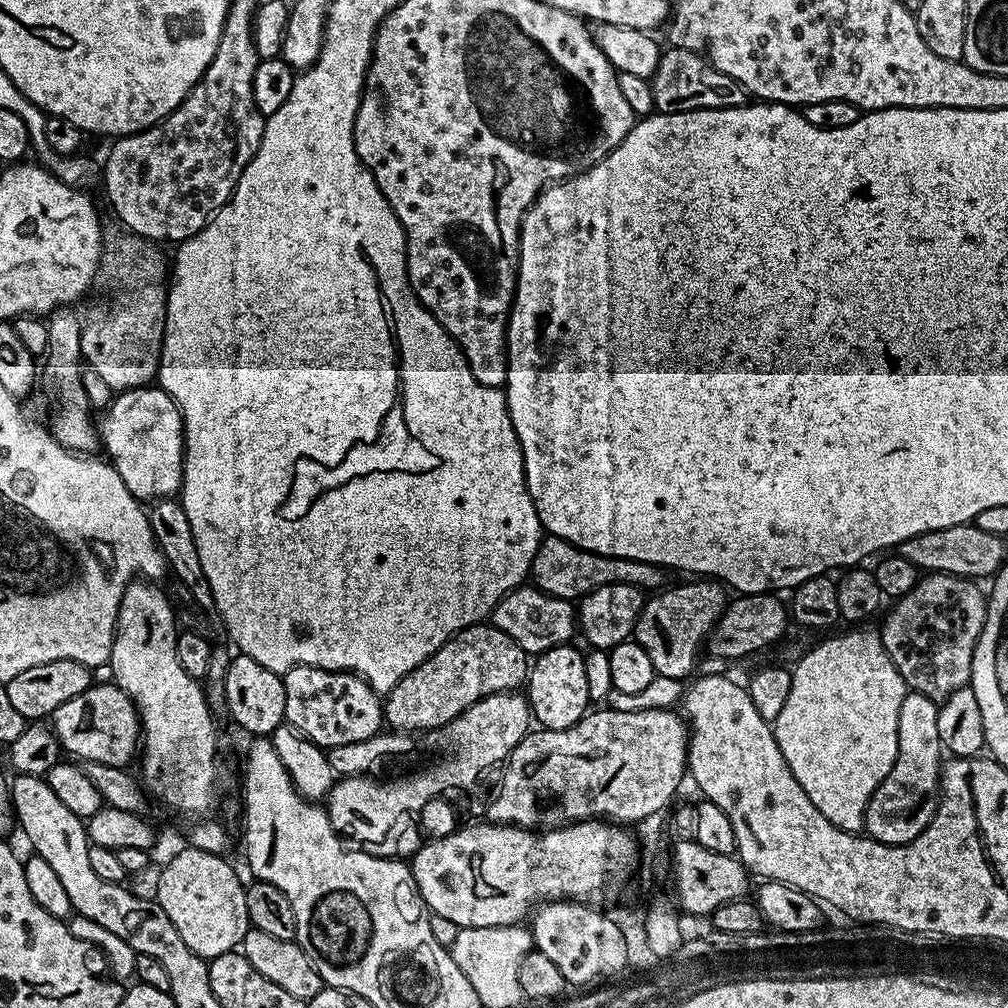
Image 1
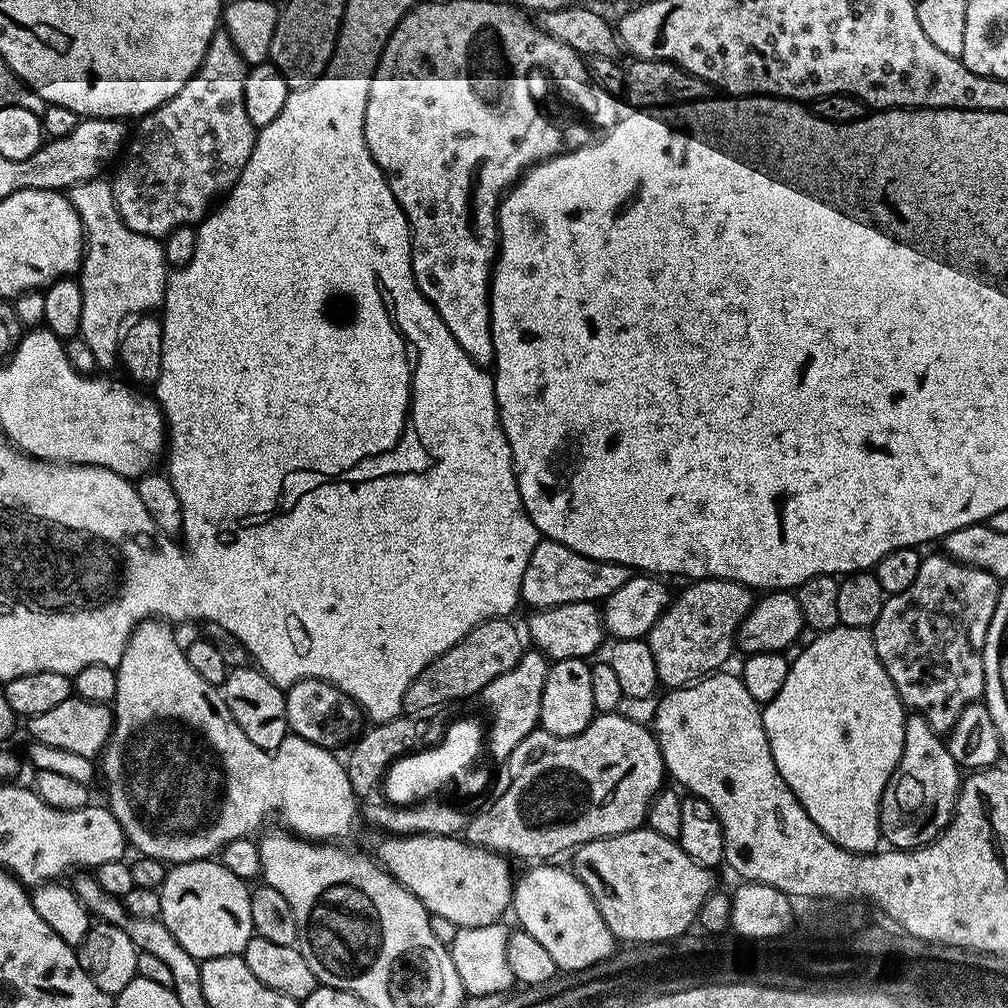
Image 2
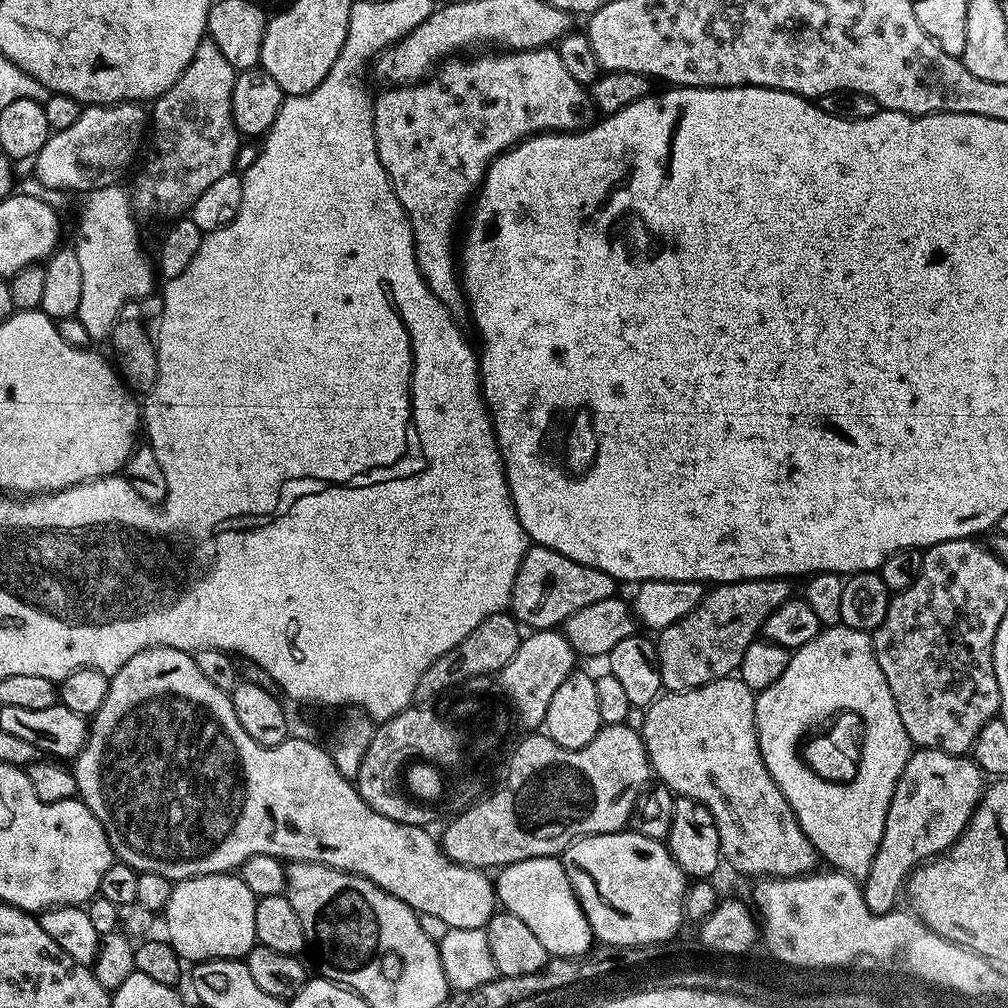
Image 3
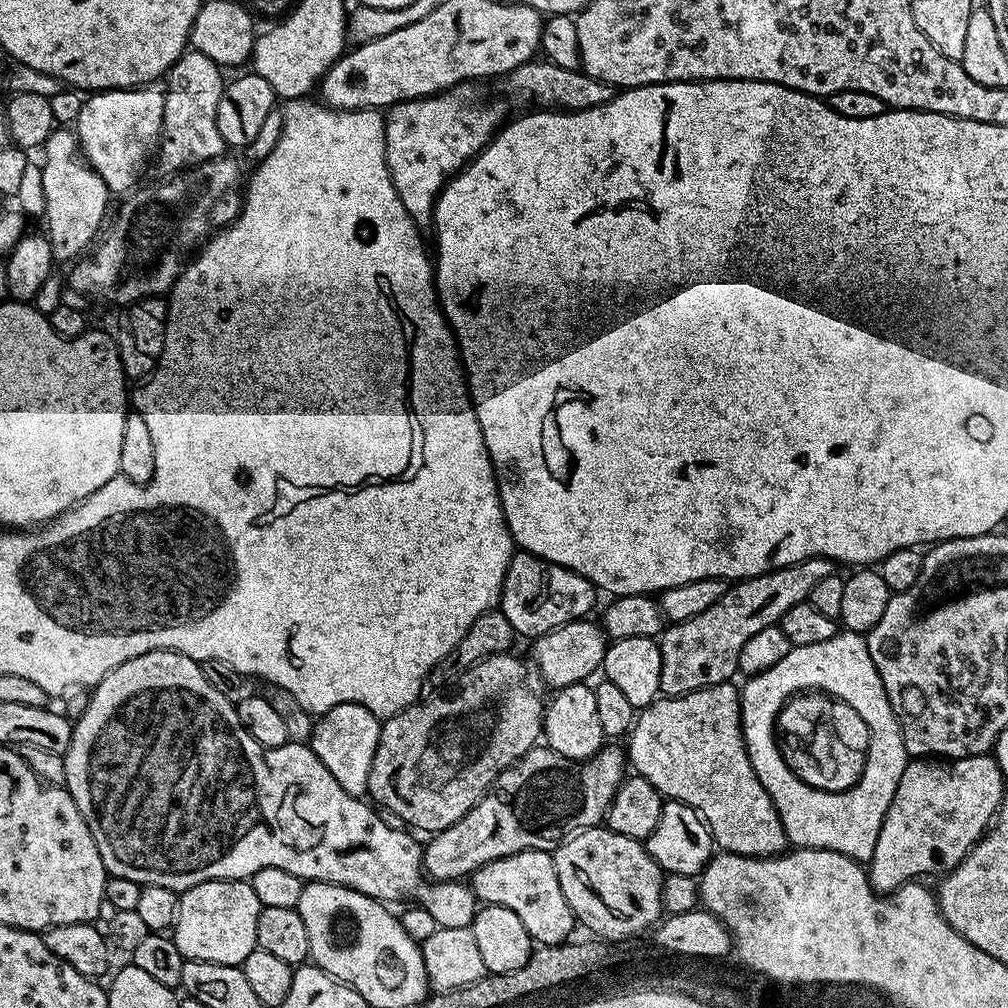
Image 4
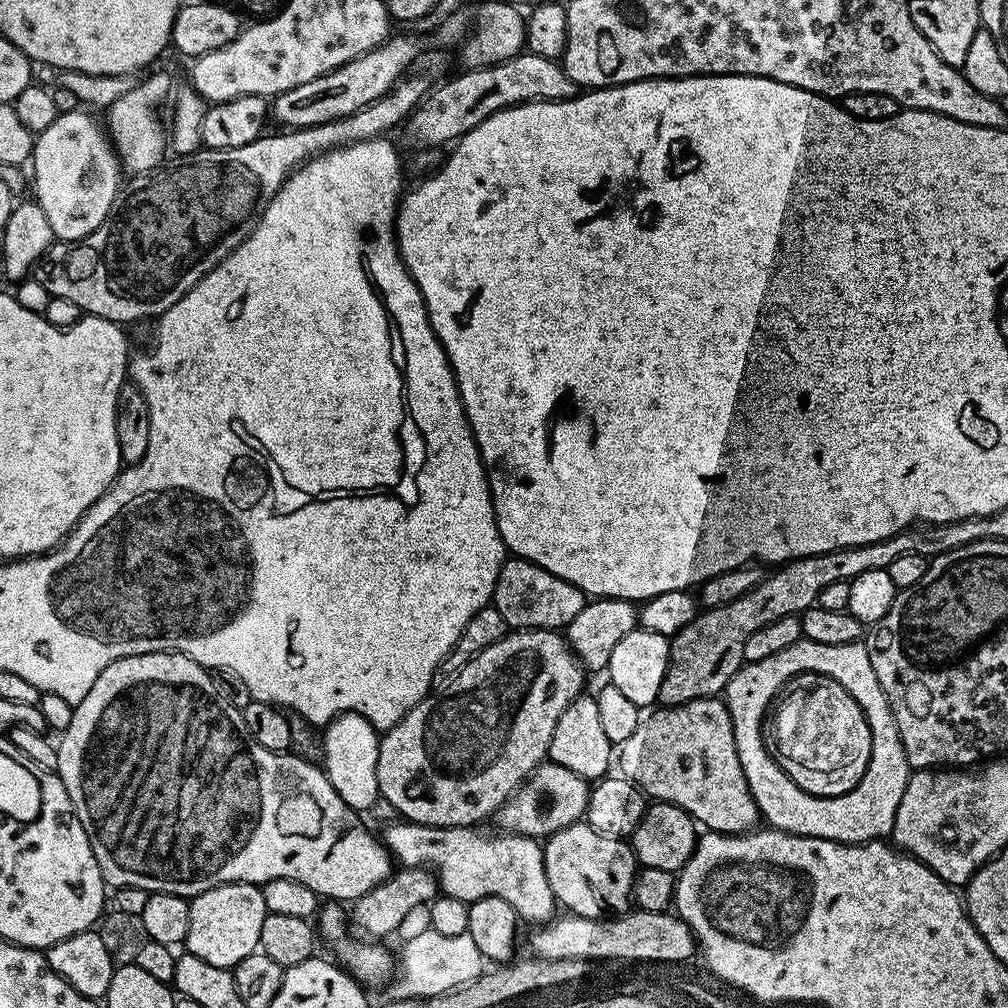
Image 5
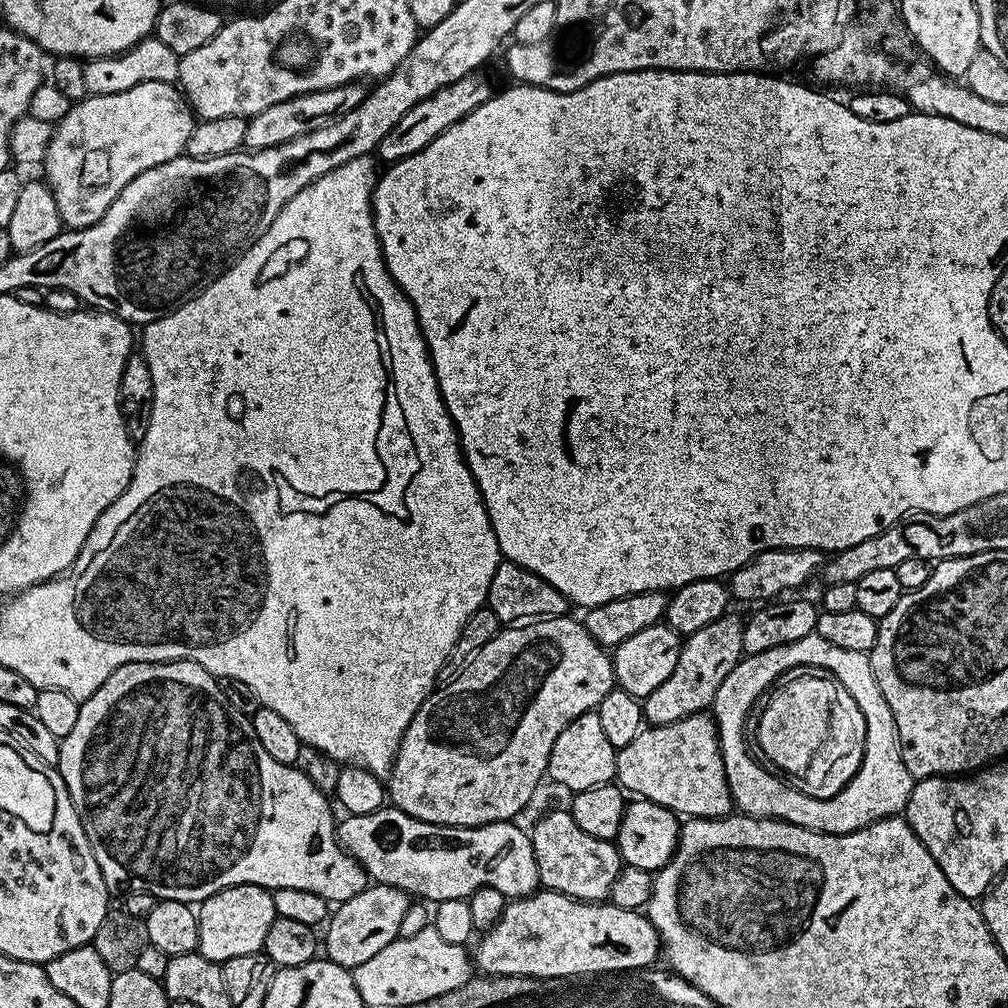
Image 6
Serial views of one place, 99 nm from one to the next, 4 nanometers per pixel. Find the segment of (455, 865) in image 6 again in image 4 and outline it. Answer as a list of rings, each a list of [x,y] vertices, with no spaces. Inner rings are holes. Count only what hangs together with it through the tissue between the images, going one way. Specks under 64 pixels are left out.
[[[519,852],[490,862],[472,873],[470,887],[476,893],[477,901],[514,910],[537,945],[565,943],[571,937],[568,935],[572,927],[577,927],[578,921],[558,884],[552,852]]]

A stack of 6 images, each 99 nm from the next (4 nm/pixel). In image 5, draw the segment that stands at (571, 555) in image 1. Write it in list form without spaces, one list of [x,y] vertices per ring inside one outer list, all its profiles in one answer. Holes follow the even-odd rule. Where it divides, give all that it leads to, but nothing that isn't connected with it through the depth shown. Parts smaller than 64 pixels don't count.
[[[519,558],[505,559],[502,570],[498,574],[498,582],[494,586],[491,603],[502,614],[509,629],[550,628],[564,630],[584,608],[586,597],[582,589],[550,574],[550,570],[542,570],[529,560]]]

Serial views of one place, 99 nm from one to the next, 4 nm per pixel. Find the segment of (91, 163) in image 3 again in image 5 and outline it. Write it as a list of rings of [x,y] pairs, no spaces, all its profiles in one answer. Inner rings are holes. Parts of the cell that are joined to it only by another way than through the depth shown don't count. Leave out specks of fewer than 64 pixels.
[[[156,72],[150,75],[144,83],[133,85],[122,98],[118,98],[107,109],[106,128],[113,142],[117,155],[120,157],[121,167],[129,175],[140,175],[150,169],[159,167],[168,152],[168,138],[158,118],[160,102],[171,93],[173,84],[166,72]]]

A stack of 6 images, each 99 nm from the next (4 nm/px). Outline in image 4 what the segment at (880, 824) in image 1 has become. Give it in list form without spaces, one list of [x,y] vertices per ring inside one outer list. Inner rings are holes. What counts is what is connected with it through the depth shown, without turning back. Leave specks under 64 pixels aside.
[[[988,754],[967,756],[964,760],[909,759],[886,810],[886,818],[878,834],[878,846],[874,846],[874,854],[866,868],[872,887],[881,894],[887,894],[903,884],[924,878],[920,876],[932,876],[935,872],[947,874],[957,868],[968,857],[968,851],[988,831],[996,813],[1000,811],[1000,803],[1006,798],[1004,784],[1006,777],[1000,772],[995,759]]]

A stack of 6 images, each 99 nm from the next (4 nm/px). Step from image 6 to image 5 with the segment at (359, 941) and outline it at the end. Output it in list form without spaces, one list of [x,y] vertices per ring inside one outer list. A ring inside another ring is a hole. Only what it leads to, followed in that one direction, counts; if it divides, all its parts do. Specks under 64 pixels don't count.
[[[405,868],[393,871],[387,880],[383,880],[374,890],[370,890],[365,896],[359,896],[350,908],[350,928],[359,939],[365,942],[380,942],[385,938],[383,936],[392,936],[402,926],[402,918],[406,918],[406,913],[414,910],[414,906],[423,904],[431,905],[432,901],[438,896],[438,881],[436,873],[431,868]]]

